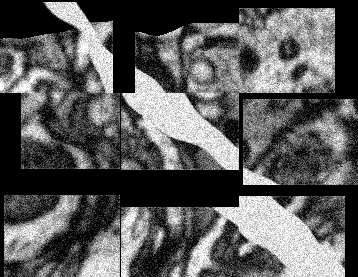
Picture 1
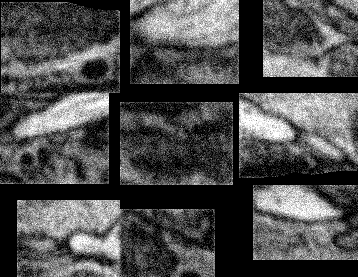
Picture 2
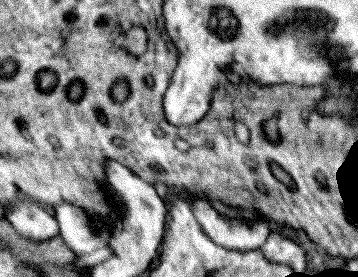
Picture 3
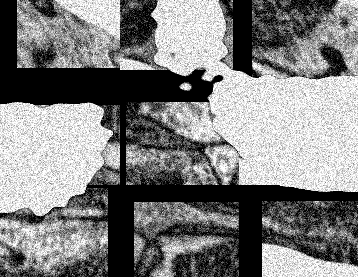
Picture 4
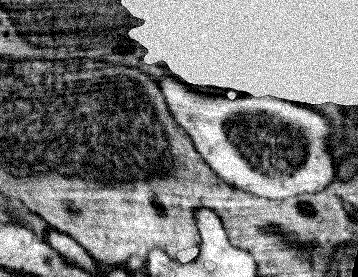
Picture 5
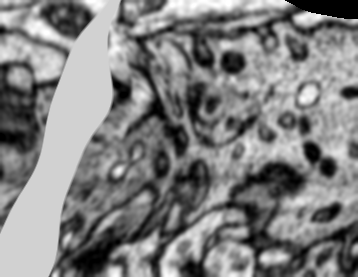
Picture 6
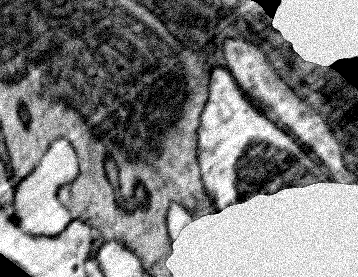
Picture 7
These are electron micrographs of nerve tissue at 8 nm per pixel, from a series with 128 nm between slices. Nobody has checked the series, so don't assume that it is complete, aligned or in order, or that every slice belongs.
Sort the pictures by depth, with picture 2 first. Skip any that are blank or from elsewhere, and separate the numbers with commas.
2, 5, 7, 4, 3, 6, 1

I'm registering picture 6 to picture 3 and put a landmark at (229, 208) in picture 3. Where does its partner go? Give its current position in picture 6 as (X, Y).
(95, 266)

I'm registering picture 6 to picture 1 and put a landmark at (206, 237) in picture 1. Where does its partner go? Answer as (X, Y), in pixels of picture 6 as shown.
(213, 202)

